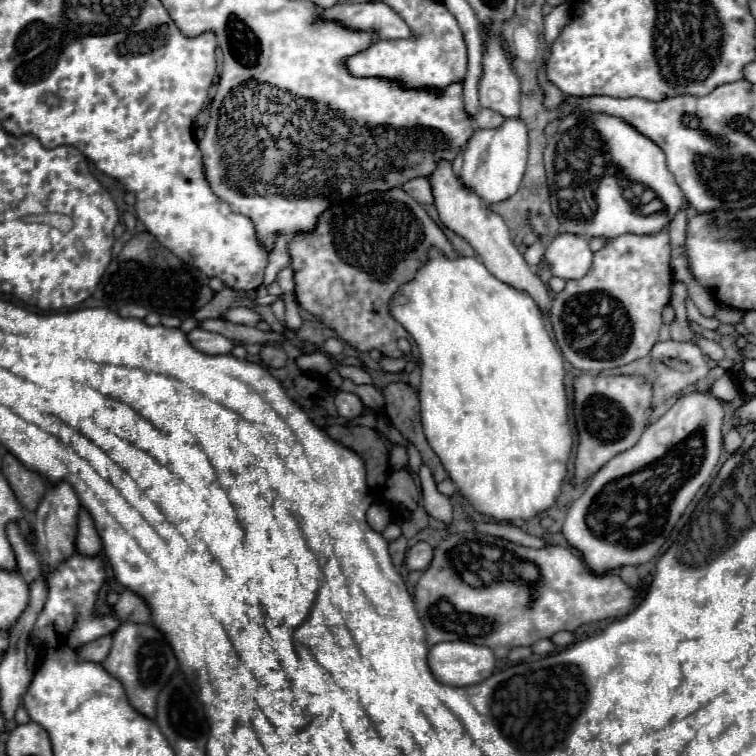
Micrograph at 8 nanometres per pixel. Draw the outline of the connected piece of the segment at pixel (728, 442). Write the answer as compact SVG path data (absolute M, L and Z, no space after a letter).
M730 426L724 434L724 448L726 448L726 452L736 452L740 446L742 446L740 430L736 426Z

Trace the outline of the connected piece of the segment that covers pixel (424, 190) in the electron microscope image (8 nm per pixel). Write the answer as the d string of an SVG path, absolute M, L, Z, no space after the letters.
M416 178L414 182L408 182L406 186L402 186L402 190L406 190L406 194L410 194L420 204L434 204L432 186L426 178Z

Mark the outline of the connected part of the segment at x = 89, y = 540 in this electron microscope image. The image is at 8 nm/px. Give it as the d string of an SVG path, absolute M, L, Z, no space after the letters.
M80 510L80 522L78 522L78 540L76 540L76 550L80 556L98 556L102 552L100 538L94 530L92 518Z

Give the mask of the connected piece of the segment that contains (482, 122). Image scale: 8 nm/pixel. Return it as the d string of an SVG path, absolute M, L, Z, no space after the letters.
M482 108L482 110L478 110L478 114L476 114L474 120L476 120L476 126L478 128L500 128L506 118L502 114L494 112L494 110Z

